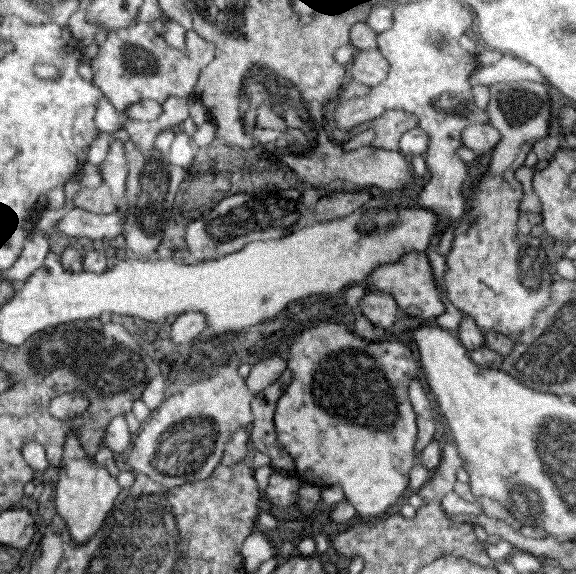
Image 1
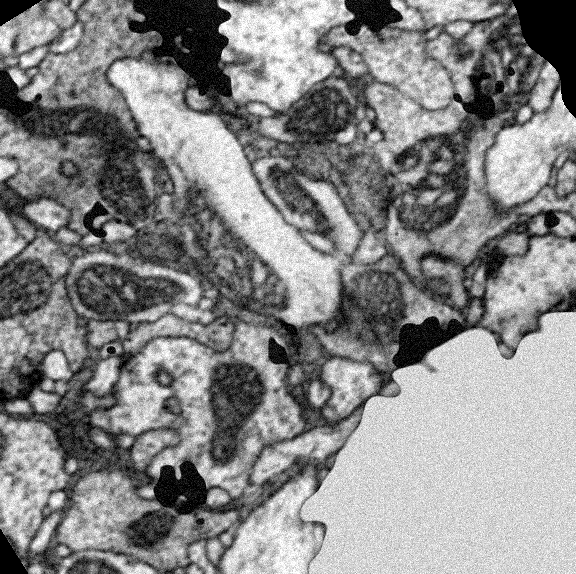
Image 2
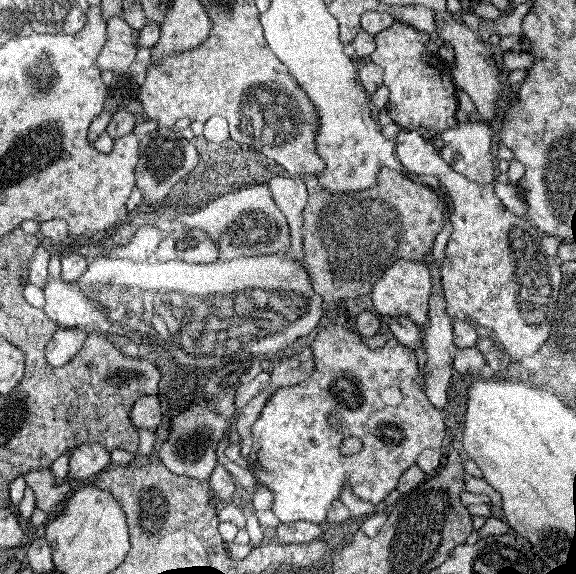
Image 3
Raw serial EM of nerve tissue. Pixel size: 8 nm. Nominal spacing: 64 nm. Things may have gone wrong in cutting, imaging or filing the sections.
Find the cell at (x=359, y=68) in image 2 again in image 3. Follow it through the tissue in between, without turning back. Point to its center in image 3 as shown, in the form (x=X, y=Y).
(x=123, y=123)

